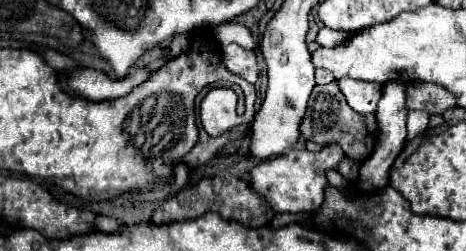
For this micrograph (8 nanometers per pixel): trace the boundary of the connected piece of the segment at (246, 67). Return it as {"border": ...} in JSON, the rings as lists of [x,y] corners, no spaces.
{"border":[[[238,44],[222,46],[222,64],[236,76],[254,84],[258,80],[258,64],[254,50],[246,50]]]}

